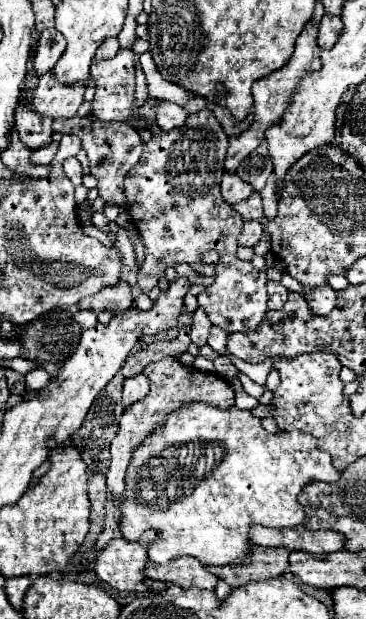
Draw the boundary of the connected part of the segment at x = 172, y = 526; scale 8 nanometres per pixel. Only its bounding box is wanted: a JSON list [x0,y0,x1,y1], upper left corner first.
[119,401,341,565]

